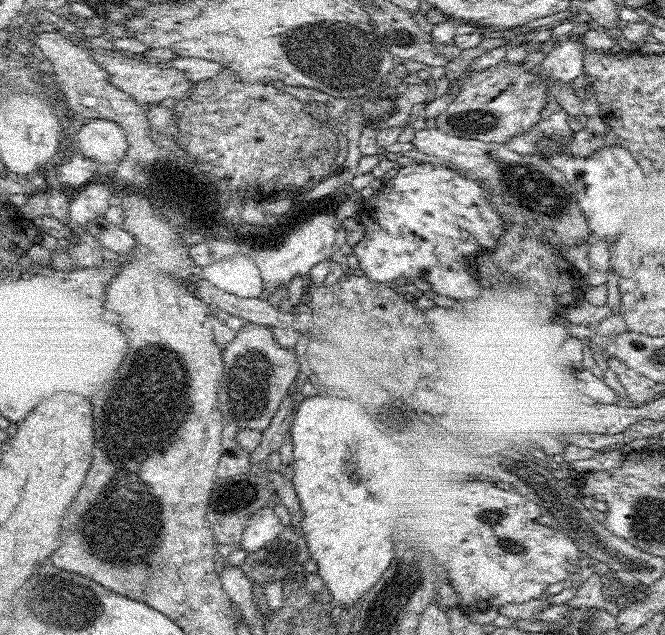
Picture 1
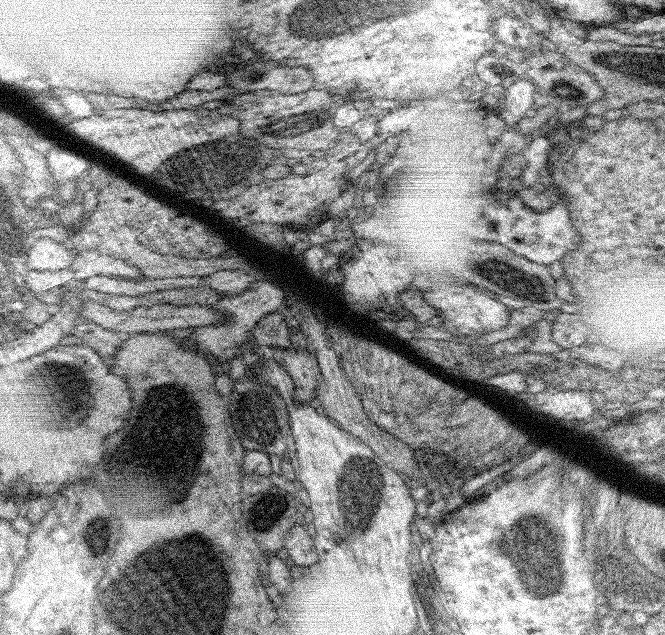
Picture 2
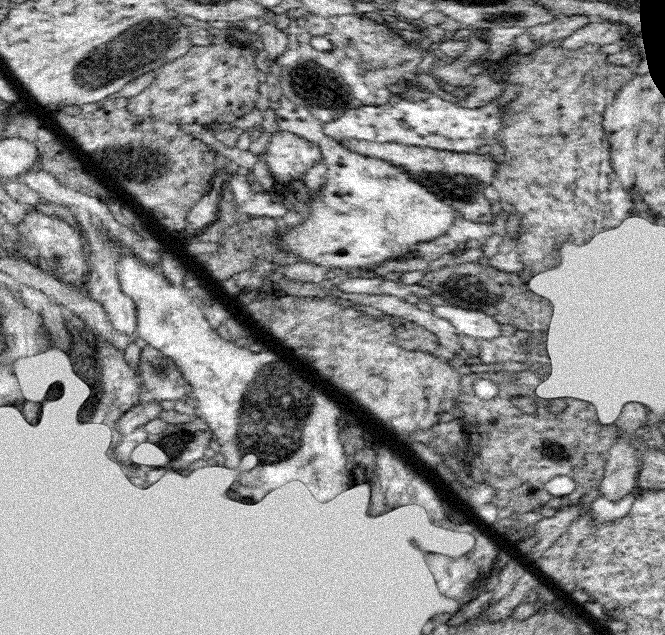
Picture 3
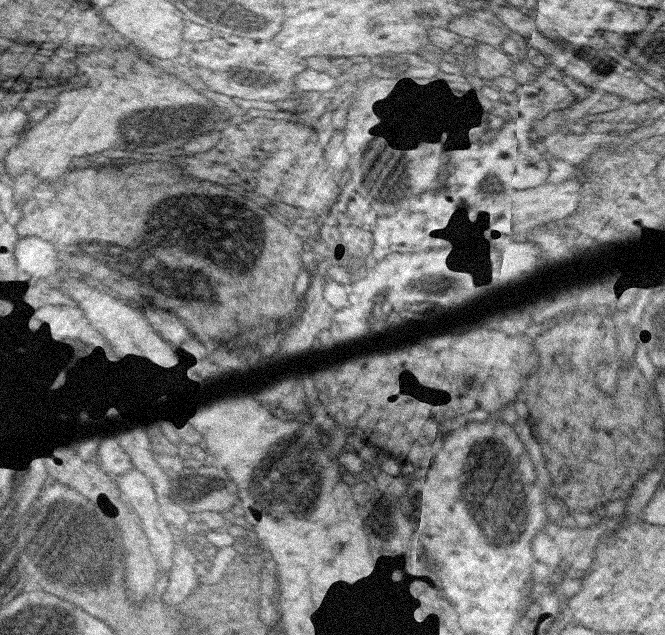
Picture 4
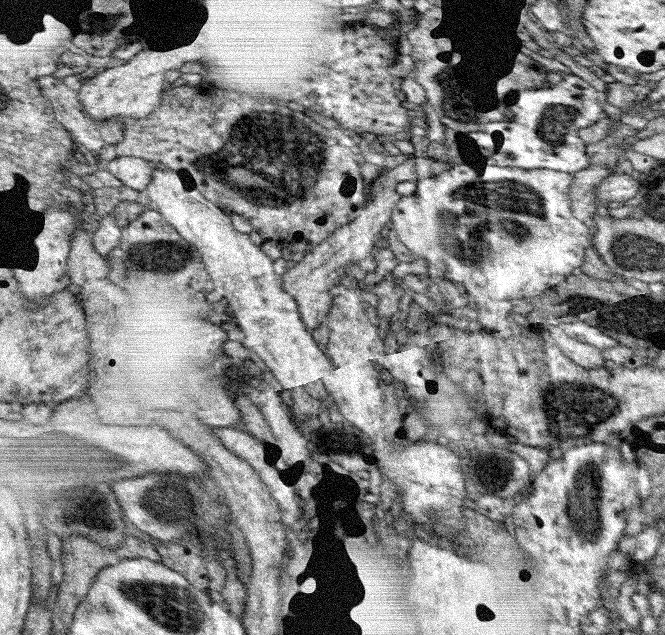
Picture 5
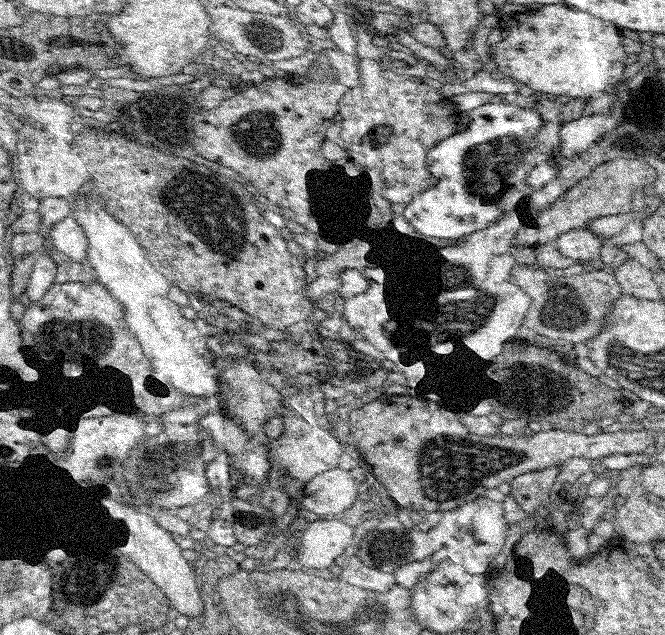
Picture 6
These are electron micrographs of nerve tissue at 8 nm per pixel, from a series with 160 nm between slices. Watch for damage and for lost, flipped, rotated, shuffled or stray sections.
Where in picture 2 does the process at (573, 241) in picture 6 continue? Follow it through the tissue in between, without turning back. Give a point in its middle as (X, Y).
(489, 265)

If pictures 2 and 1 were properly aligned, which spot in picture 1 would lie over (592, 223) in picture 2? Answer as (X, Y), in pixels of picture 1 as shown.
(655, 161)

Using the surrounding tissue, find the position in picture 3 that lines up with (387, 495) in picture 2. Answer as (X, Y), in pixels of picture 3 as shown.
(313, 401)

